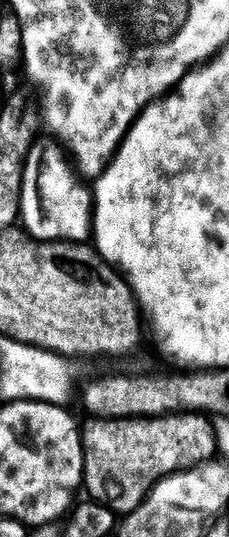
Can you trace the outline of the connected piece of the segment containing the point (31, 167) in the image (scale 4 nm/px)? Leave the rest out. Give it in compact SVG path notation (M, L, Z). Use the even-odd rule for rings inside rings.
M58 149L49 152L29 151L28 161L24 164L23 187L36 187L44 192L41 184L48 184L48 196L41 196L36 204L48 204L48 224L52 224L52 236L59 236L65 241L67 236L83 236L86 242L94 236L94 192L78 175L73 161L63 156ZM88 185L88 188L87 186Z

